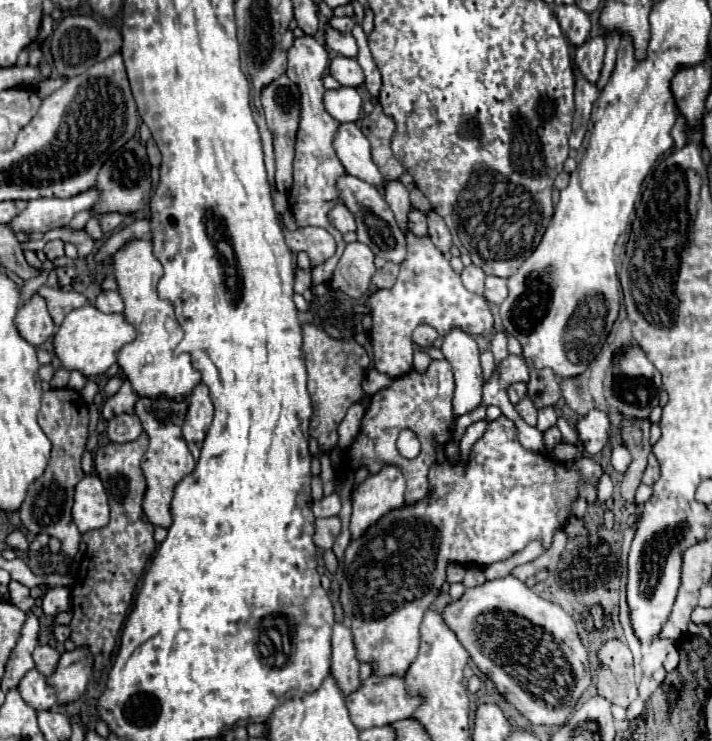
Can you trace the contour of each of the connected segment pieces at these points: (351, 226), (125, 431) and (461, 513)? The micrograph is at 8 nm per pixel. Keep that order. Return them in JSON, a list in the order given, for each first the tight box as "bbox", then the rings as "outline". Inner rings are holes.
[{"bbox":[330,205,356,233],"outline":[[[338,205],[338,207],[334,207],[330,211],[330,225],[336,227],[340,233],[356,231],[356,221],[354,221],[352,213],[344,205]]]},{"bbox":[106,415,142,443],"outline":[[[118,415],[106,423],[106,433],[112,443],[128,443],[142,433],[140,419],[136,415]]]},{"bbox":[340,415,580,675],"outline":[[[504,415],[498,417],[496,421],[488,423],[488,429],[484,433],[482,439],[478,439],[472,447],[470,453],[470,465],[462,467],[462,463],[458,463],[456,467],[450,467],[448,463],[444,465],[432,465],[430,469],[430,495],[424,497],[422,501],[418,501],[412,507],[402,507],[402,509],[394,509],[388,515],[384,515],[376,525],[372,525],[360,539],[350,541],[346,555],[344,555],[344,579],[340,585],[340,603],[344,609],[344,615],[350,619],[350,627],[352,627],[352,635],[354,635],[354,645],[356,645],[356,657],[360,663],[370,663],[374,675],[406,675],[410,663],[416,659],[418,655],[418,643],[420,643],[420,623],[422,617],[426,613],[426,609],[430,607],[430,603],[438,597],[440,587],[444,583],[444,569],[448,561],[460,563],[460,565],[490,565],[496,561],[504,561],[508,557],[512,557],[514,553],[522,551],[530,541],[540,539],[546,547],[550,547],[552,535],[556,529],[560,529],[566,519],[570,517],[570,503],[574,499],[578,499],[578,489],[580,489],[580,475],[574,469],[568,469],[566,465],[558,463],[558,461],[550,461],[544,453],[532,453],[528,449],[524,449],[518,441],[516,435],[516,427],[510,419],[506,419]]]}]

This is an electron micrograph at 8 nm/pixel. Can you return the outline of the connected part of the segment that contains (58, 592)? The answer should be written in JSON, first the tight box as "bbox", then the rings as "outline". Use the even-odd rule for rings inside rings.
{"bbox":[42,587,70,617],"outline":[[[68,587],[48,589],[42,601],[42,609],[48,617],[54,617],[56,613],[62,611],[70,611],[70,589]]]}

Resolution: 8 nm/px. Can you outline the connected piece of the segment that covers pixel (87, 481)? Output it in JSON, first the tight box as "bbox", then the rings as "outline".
{"bbox":[72,475,110,533],"outline":[[[86,475],[76,485],[72,519],[80,529],[80,533],[106,527],[110,519],[110,507],[108,507],[108,497],[104,493],[102,481],[96,475]]]}

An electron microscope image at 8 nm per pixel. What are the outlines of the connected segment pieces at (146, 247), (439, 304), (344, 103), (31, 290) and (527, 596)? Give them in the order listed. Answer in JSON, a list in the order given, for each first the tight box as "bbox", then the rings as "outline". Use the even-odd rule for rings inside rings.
[{"bbox":[114,239,200,399],"outline":[[[130,239],[130,241],[126,241],[124,247],[114,253],[114,277],[116,277],[116,283],[118,283],[118,293],[124,299],[124,319],[128,323],[132,323],[134,329],[136,329],[136,339],[126,343],[126,347],[122,347],[122,351],[118,351],[118,365],[122,367],[128,381],[132,383],[132,389],[140,397],[156,397],[160,393],[164,393],[168,399],[188,397],[188,393],[200,383],[200,371],[192,367],[192,361],[190,361],[188,353],[174,355],[174,349],[182,341],[184,331],[174,317],[172,303],[168,299],[158,297],[156,285],[158,285],[158,279],[162,277],[162,263],[158,263],[158,259],[152,253],[152,241],[150,239]]]},{"bbox":[366,231,492,377],"outline":[[[408,231],[408,253],[400,265],[400,275],[390,289],[378,289],[368,297],[366,307],[372,315],[372,329],[368,335],[374,365],[388,377],[400,377],[412,369],[412,331],[420,325],[432,325],[440,335],[446,335],[450,327],[458,327],[470,335],[492,333],[492,313],[488,301],[470,293],[458,273],[450,267],[448,259],[434,247],[428,237],[414,237]]]},{"bbox":[324,87,362,123],"outline":[[[354,87],[328,89],[324,93],[324,107],[334,119],[338,119],[340,123],[348,123],[358,119],[362,111],[362,99]]]},{"bbox":[20,275,46,303],"outline":[[[38,275],[34,279],[24,281],[24,285],[20,287],[20,299],[22,299],[22,303],[26,303],[26,299],[30,299],[30,295],[34,295],[44,283],[46,283],[46,275]]]},{"bbox":[442,575,590,725],"outline":[[[506,575],[482,585],[468,587],[458,601],[452,601],[442,611],[444,623],[456,633],[460,643],[468,649],[472,661],[484,671],[496,685],[496,689],[512,703],[524,717],[538,725],[564,725],[574,709],[578,697],[590,685],[588,651],[582,645],[576,623],[558,605],[538,597],[520,579]]]}]

